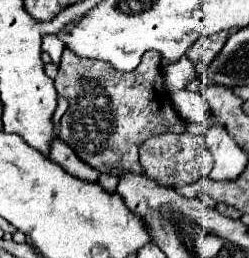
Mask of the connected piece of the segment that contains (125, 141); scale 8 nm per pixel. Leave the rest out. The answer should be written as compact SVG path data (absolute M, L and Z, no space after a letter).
M65 48L55 78L59 96L69 100L69 108L61 118L61 140L65 140L91 168L111 174L119 174L121 170L141 172L137 148L145 138L161 132L185 132L179 114L169 102L169 94L163 90L159 64L161 54L145 52L137 70L115 72L109 62L79 58Z

